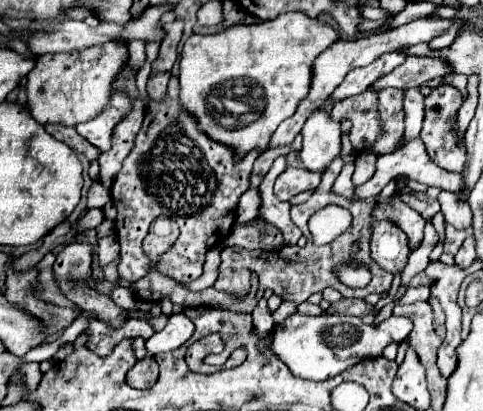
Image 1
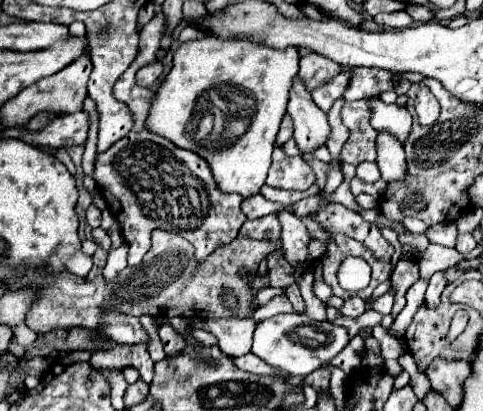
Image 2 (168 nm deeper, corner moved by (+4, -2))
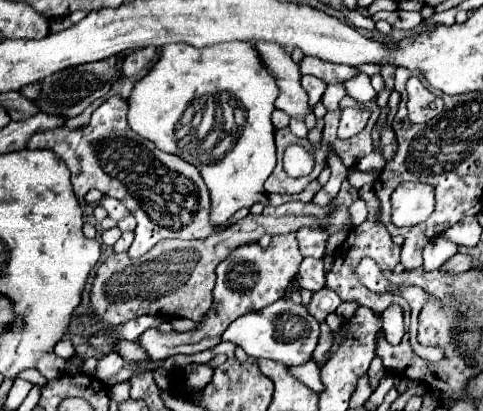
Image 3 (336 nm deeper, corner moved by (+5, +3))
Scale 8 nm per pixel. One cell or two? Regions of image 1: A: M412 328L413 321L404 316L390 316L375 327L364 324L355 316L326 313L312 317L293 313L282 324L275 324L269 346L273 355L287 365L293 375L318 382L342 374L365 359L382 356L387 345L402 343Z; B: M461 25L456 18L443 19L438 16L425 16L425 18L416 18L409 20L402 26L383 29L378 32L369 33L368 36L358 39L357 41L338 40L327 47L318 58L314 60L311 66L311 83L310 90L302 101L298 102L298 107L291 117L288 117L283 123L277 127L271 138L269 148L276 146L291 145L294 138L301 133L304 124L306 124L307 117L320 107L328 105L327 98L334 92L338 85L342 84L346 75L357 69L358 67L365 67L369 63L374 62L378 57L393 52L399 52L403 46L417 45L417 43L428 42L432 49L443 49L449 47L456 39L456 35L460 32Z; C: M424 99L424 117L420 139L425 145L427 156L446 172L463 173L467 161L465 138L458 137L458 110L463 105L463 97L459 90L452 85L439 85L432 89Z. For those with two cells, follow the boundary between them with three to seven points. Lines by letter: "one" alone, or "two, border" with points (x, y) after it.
A: one
B: two, border (456, 21), (442, 32), (428, 42)
C: one

